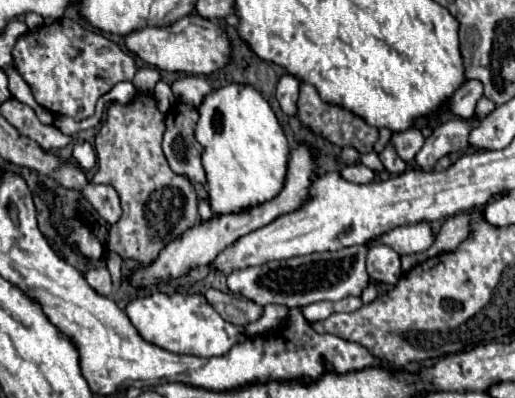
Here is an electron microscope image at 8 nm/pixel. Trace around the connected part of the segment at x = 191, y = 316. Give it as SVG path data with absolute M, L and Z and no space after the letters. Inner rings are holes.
M154 292L144 298L130 300L126 306L126 314L138 334L164 350L176 354L192 354L192 356L224 356L236 342L240 342L240 328L226 322L212 306L206 302L202 294L164 294Z

